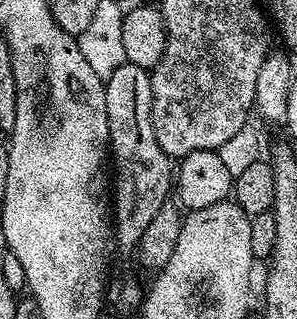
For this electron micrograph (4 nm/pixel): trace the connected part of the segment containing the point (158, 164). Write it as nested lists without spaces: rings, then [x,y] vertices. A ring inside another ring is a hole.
[[[124,63],[121,67],[117,67],[117,71],[113,71],[113,75],[106,78],[105,81],[105,111],[107,112],[107,122],[109,123],[109,157],[113,162],[115,160],[115,181],[113,177],[113,237],[123,249],[134,250],[139,244],[142,235],[145,233],[146,227],[157,217],[158,211],[162,205],[169,201],[173,193],[173,161],[172,158],[165,155],[165,151],[161,151],[161,143],[157,143],[157,135],[153,135],[153,123],[151,122],[151,74],[146,69],[137,67],[136,65],[128,65]]]

